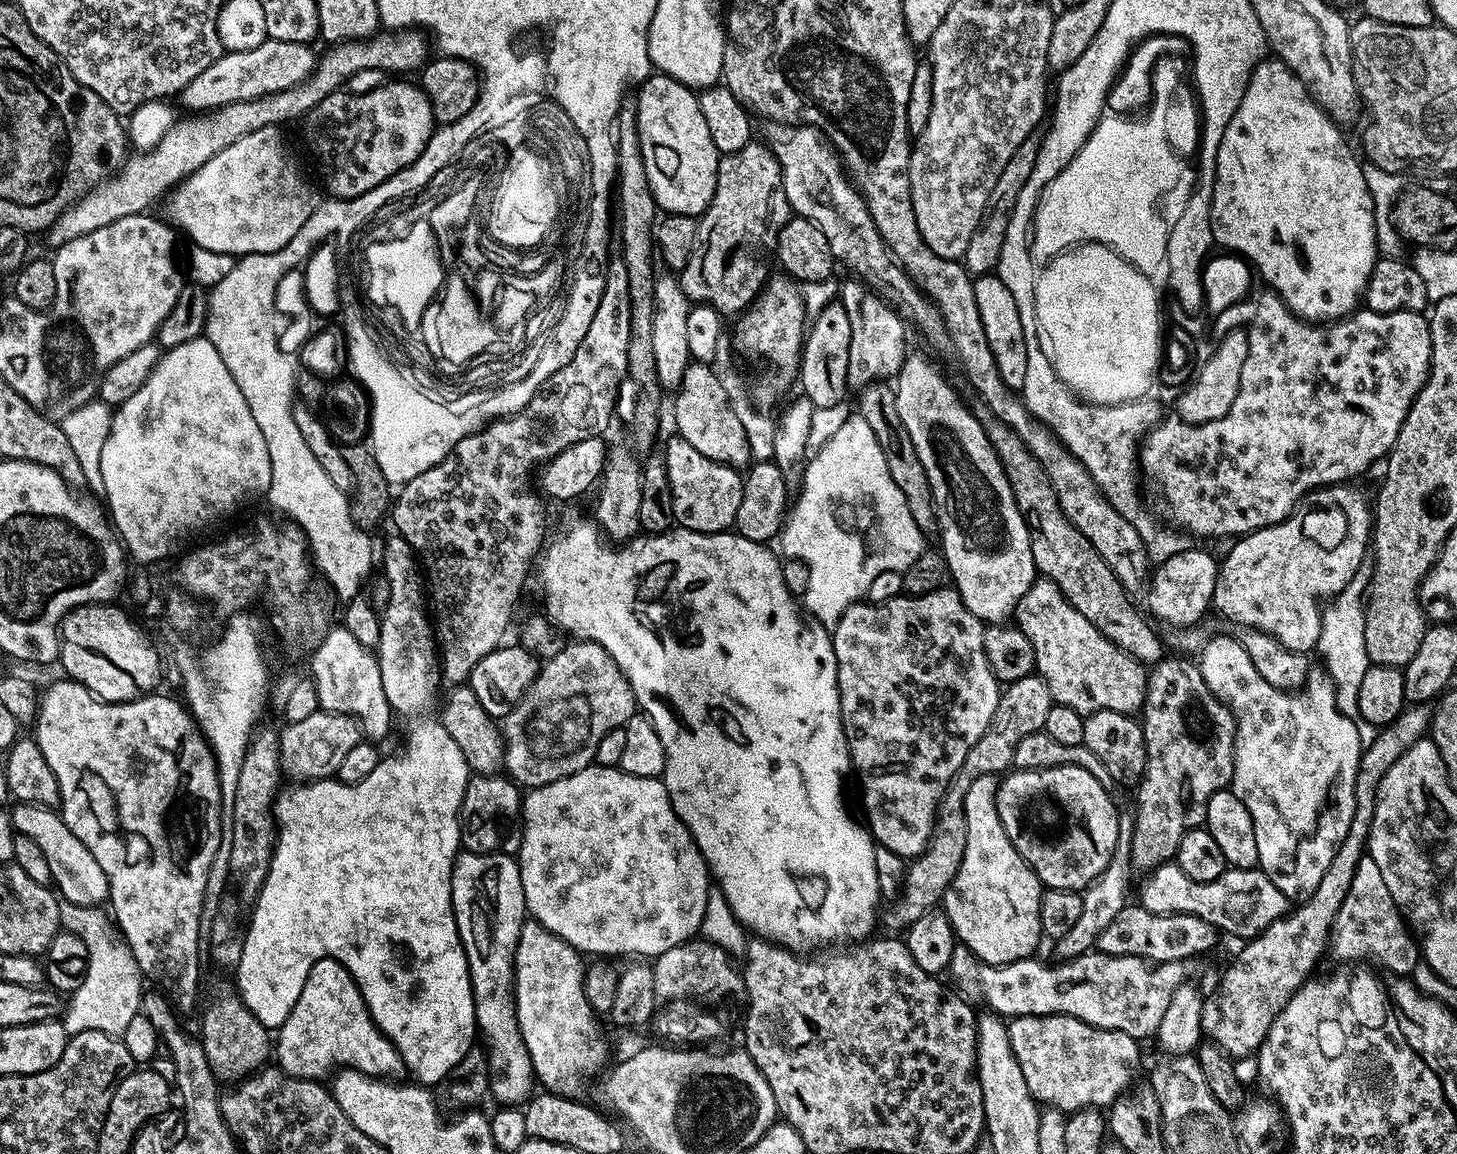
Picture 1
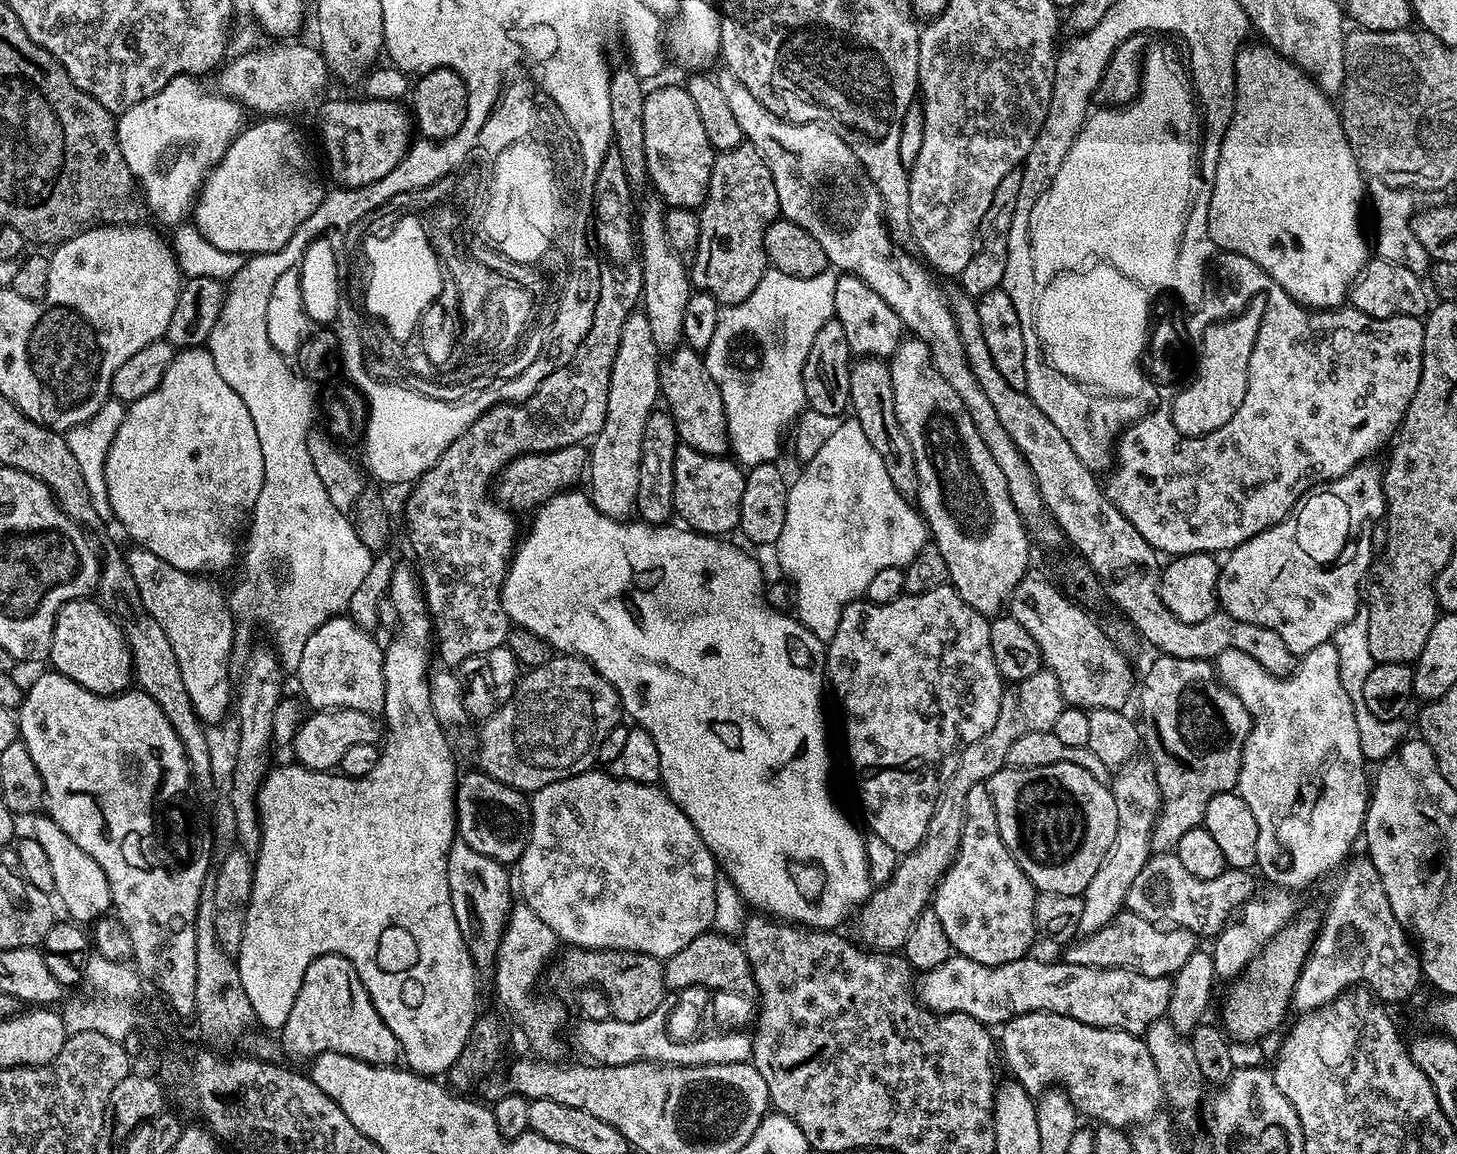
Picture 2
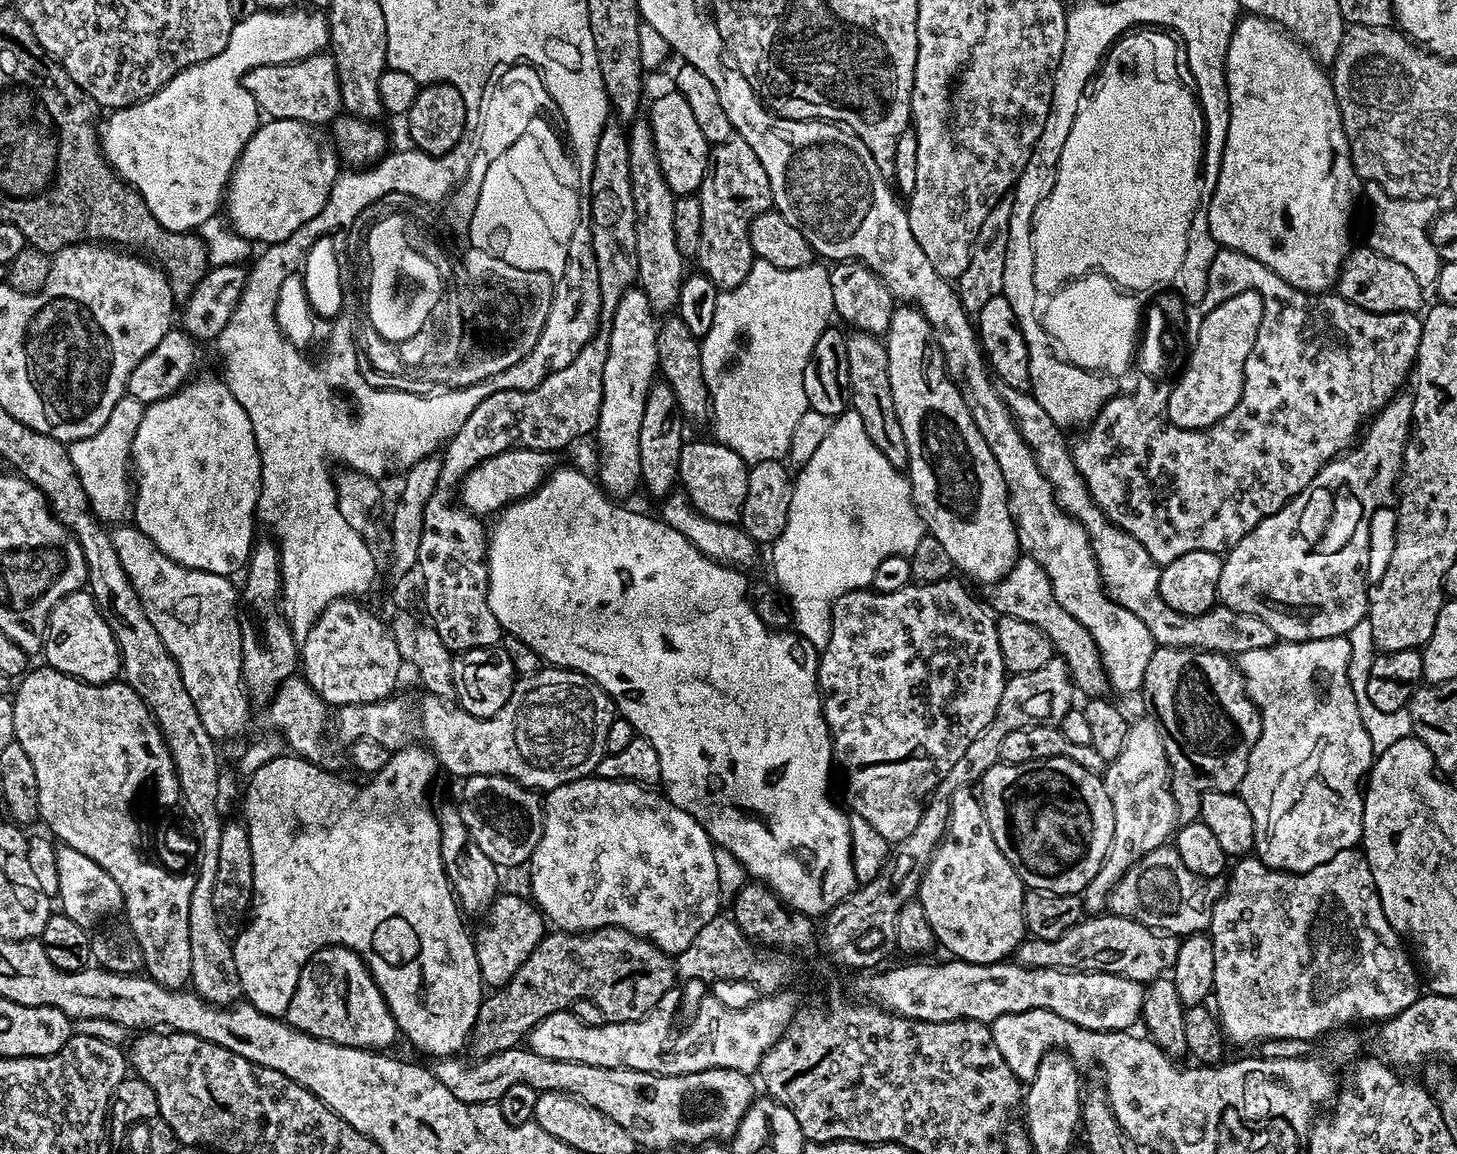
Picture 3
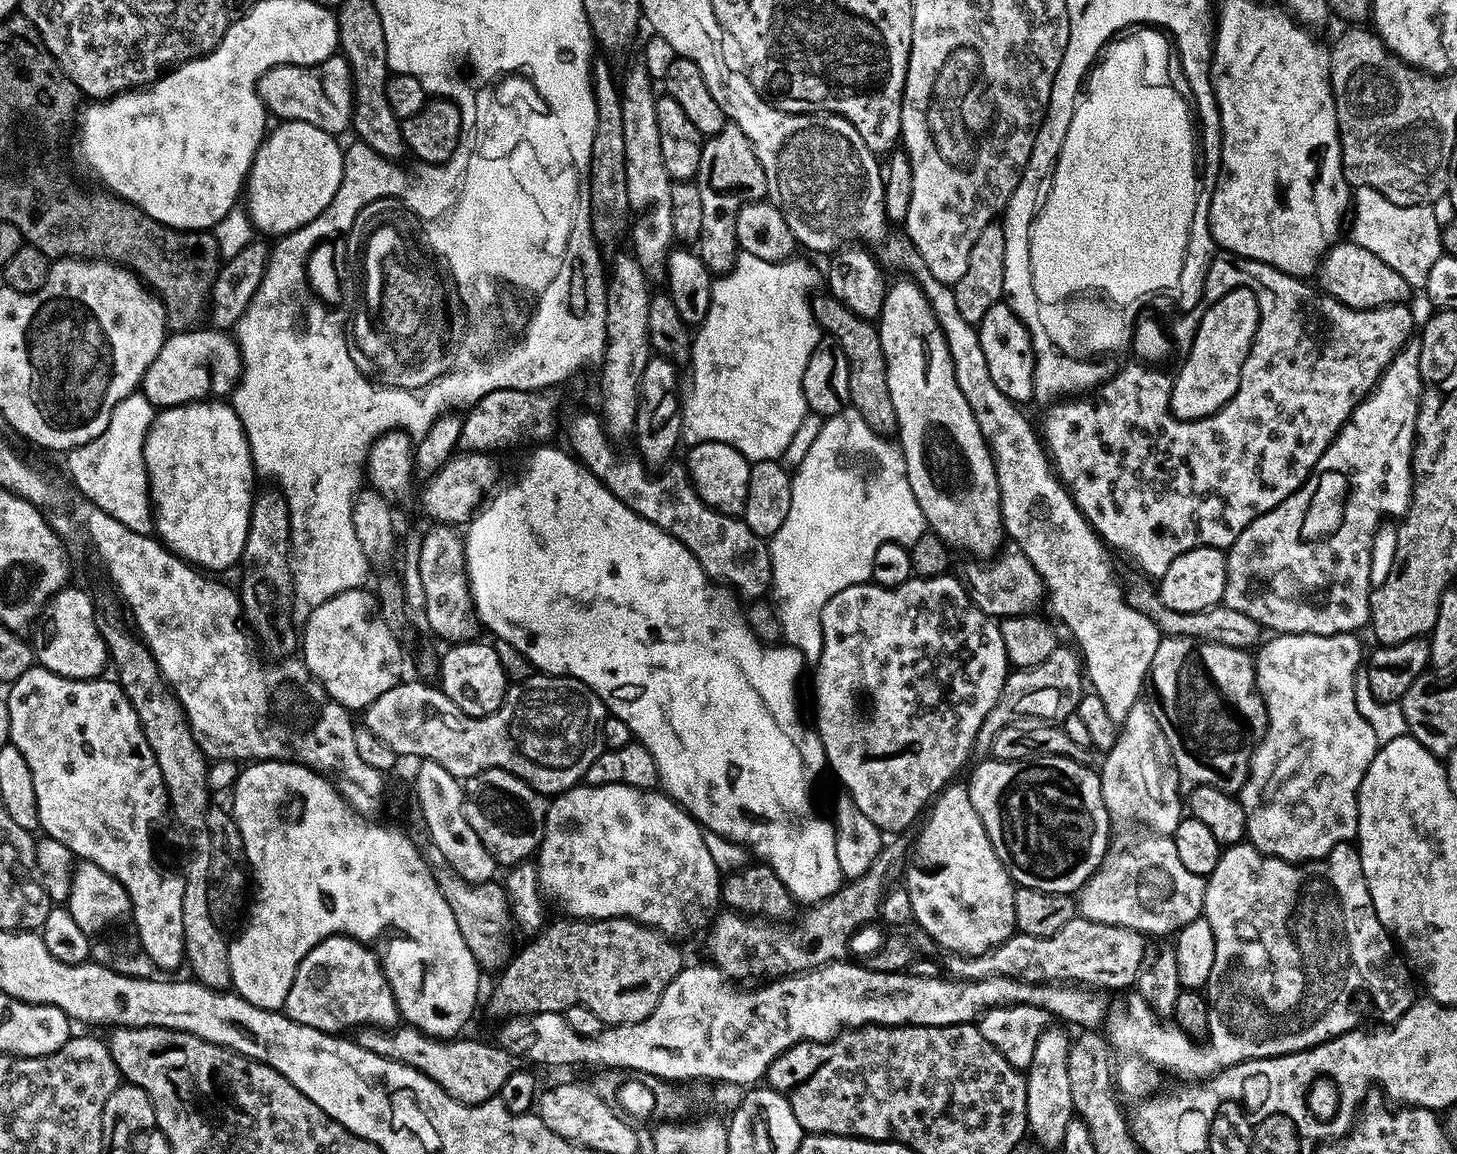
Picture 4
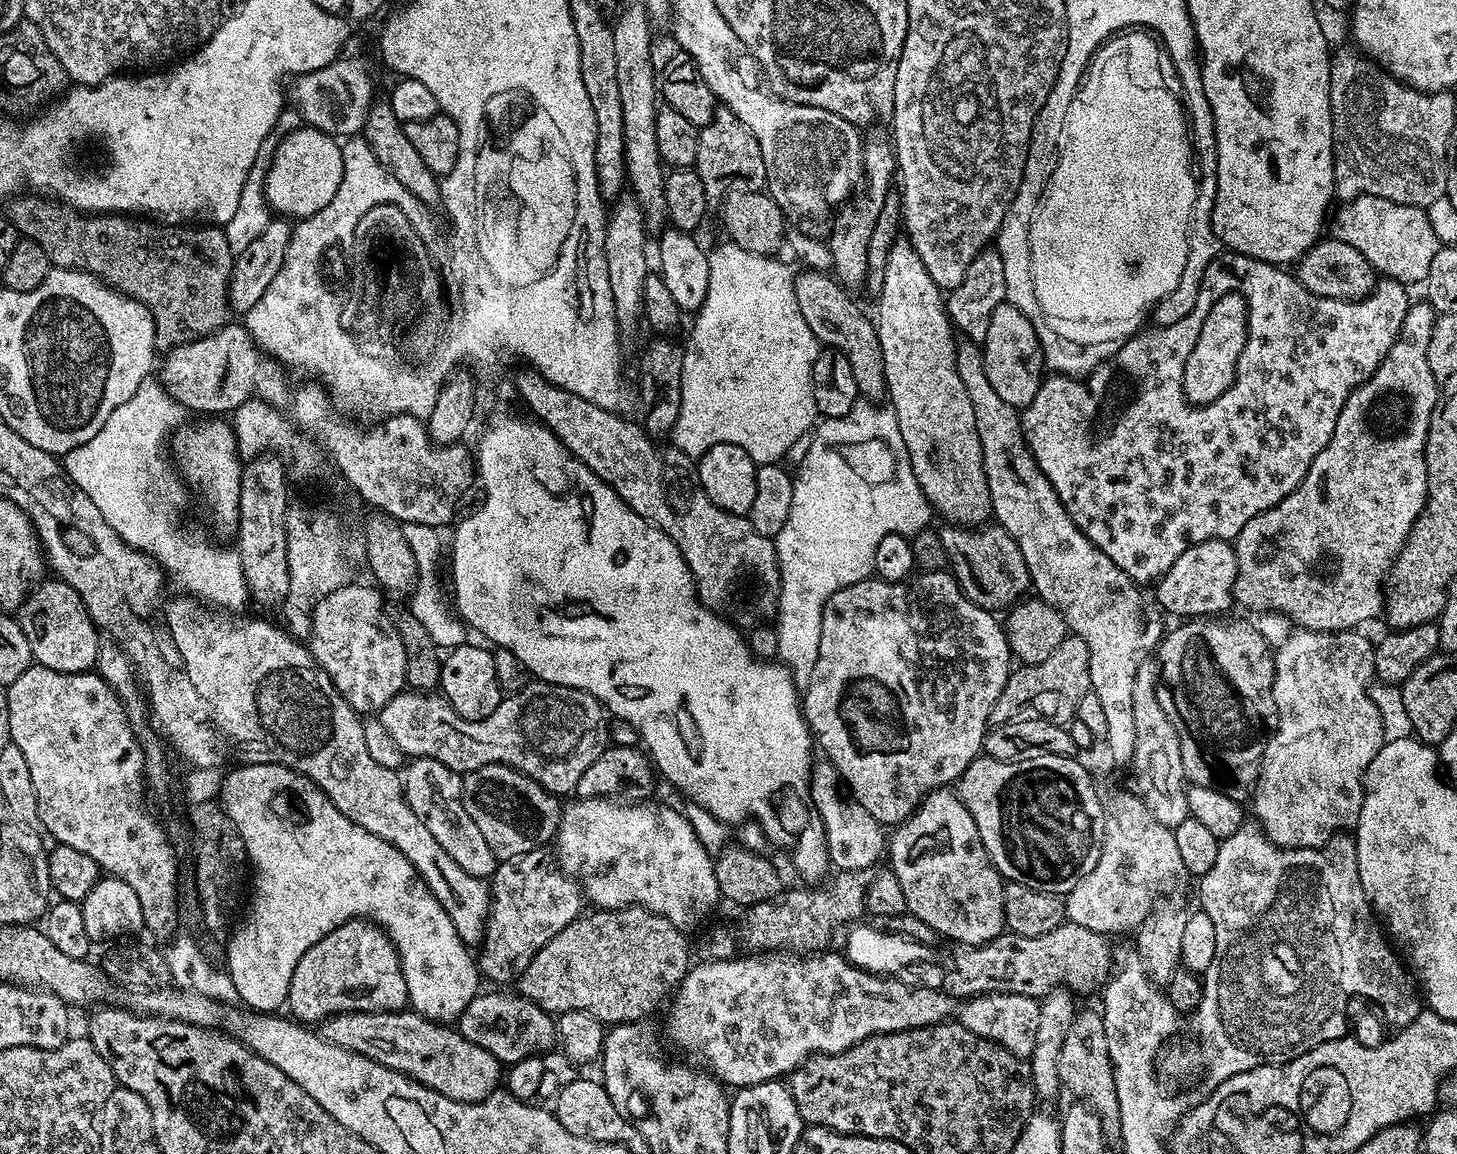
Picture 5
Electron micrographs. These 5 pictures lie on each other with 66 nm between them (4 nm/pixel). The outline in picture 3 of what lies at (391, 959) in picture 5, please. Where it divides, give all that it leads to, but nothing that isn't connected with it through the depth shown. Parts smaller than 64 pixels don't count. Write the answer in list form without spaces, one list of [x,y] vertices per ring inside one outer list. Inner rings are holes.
[[[339,946],[318,950],[313,956],[307,957],[303,961],[296,977],[294,998],[290,998],[288,1003],[286,1022],[299,1032],[308,1032],[311,1036],[317,1036],[342,1046],[388,1050],[391,1049],[388,1047],[398,1040],[398,1029],[394,1018],[382,998],[382,990],[378,990],[374,978],[368,973],[364,959],[354,950]]]

